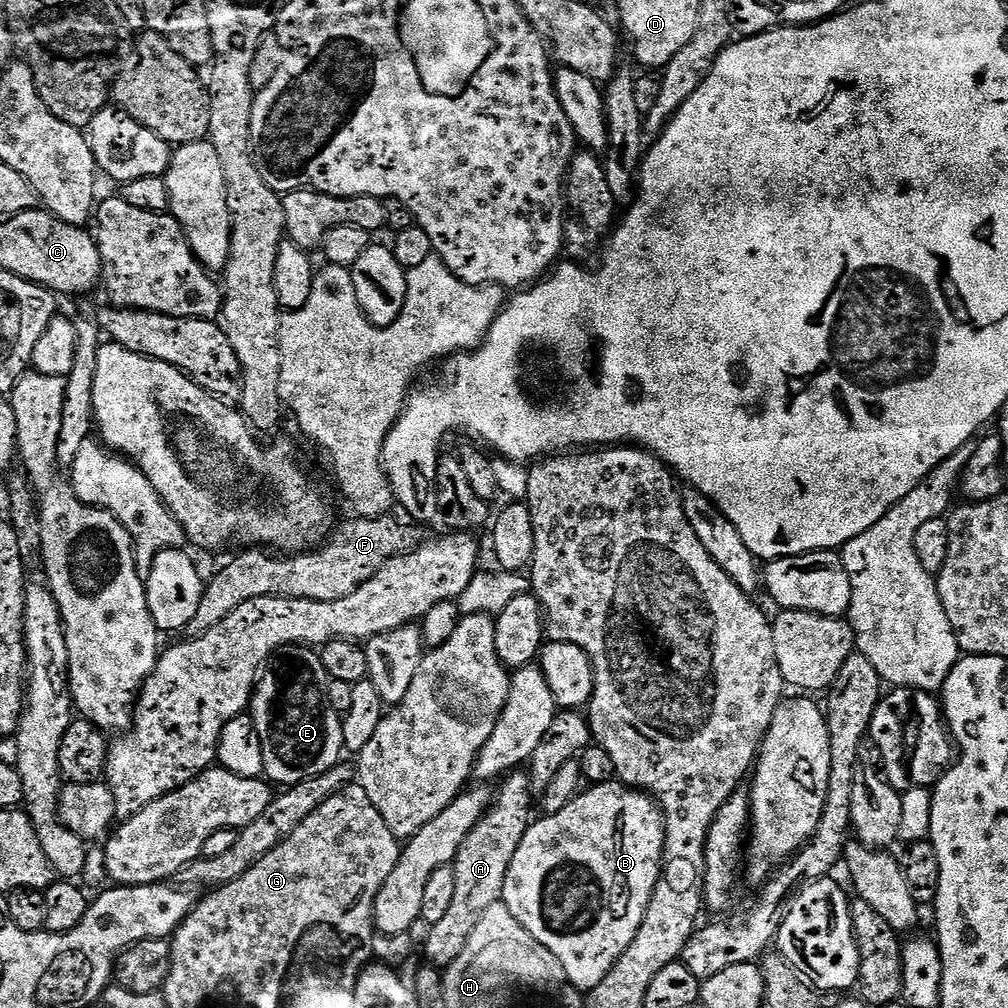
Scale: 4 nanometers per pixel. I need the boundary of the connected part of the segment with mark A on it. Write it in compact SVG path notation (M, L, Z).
M513 770L507 773L499 781L498 787L500 787L500 792L498 788L492 805L488 808L488 813L481 818L478 826L474 826L474 830L470 830L470 834L456 852L456 859L450 865L456 879L454 902L450 902L450 910L446 910L442 922L431 925L427 929L428 937L424 940L423 959L429 965L441 970L446 969L458 958L482 913L490 905L501 903L506 870L510 870L514 850L518 850L528 825L533 819L532 799L534 796L532 782L528 779L527 771Z

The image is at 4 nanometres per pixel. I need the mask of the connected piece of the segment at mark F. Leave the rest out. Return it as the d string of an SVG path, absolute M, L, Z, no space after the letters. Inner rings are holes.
M392 514L356 516L351 519L344 520L341 524L339 521L327 541L311 552L279 556L256 546L241 551L244 552L241 556L234 557L212 581L207 581L196 620L221 620L228 612L242 606L242 602L250 602L250 598L263 596L314 602L334 602L338 598L346 598L367 580L374 578L374 574L387 560L412 552L430 536L430 532L416 524L399 524Z

